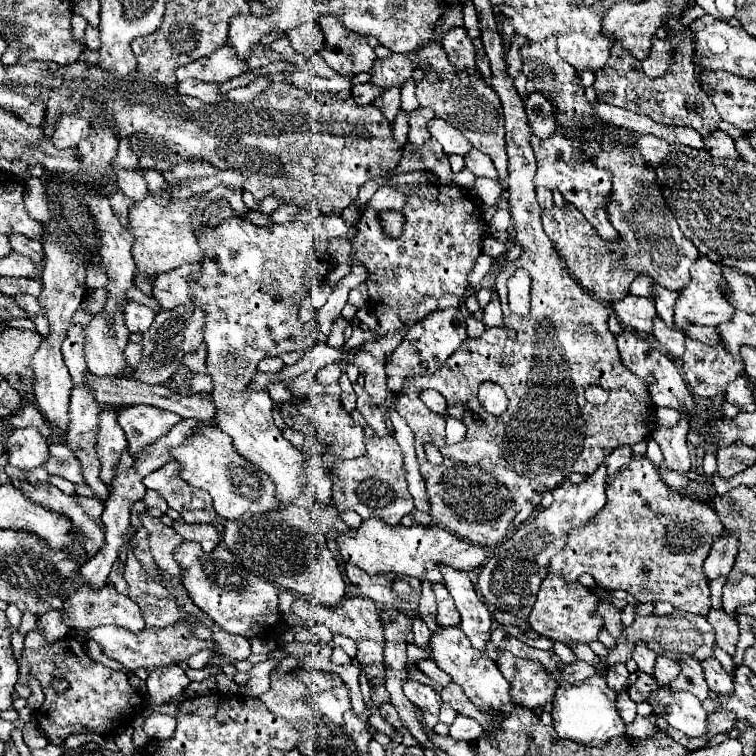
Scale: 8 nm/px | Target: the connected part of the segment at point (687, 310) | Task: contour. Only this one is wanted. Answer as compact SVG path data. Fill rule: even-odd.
M698 258L690 268L690 284L678 292L678 300L674 306L674 324L678 324L680 328L686 328L690 324L718 326L722 322L730 322L730 318L734 316L734 308L726 302L718 286L724 286L720 268L708 258Z

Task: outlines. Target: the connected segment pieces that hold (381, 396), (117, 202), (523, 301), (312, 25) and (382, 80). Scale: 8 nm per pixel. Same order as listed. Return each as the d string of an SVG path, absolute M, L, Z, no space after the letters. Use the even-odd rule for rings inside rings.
M358 350L352 358L352 364L358 366L360 374L364 376L366 384L366 392L372 396L372 402L376 406L382 406L384 400L388 398L388 388L386 388L386 372L384 372L384 364L378 362L372 354Z
M116 192L116 194L112 194L110 204L112 204L112 210L114 210L114 214L118 216L120 224L126 228L126 226L128 226L128 210L130 210L130 206L132 206L132 200L130 200L126 194Z
M518 269L508 280L508 301L510 309L520 315L527 316L530 310L531 278L529 273Z
M316 20L288 30L286 36L298 52L320 52L324 48L324 34Z
M390 54L388 58L376 60L370 68L370 82L380 88L392 88L404 84L414 70L414 62L406 54Z

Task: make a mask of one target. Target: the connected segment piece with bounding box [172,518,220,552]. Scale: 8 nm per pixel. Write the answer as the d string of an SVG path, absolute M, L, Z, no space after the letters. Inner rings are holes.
M182 518L174 520L172 528L184 538L184 540L194 540L202 546L204 552L212 552L220 544L220 534L212 524L188 524Z

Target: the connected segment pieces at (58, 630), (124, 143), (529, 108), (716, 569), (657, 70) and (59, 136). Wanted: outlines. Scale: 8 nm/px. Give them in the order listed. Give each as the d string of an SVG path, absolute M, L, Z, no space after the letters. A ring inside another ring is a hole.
M56 610L46 612L46 614L42 614L42 616L38 618L38 630L42 632L42 636L44 636L44 640L46 640L48 644L66 638L68 632L70 632L70 628L60 620L60 614L58 614Z
M124 138L120 140L118 146L118 156L114 158L114 168L136 168L138 166L138 156L130 150L130 142Z
M534 92L528 96L526 102L526 116L528 116L528 124L534 132L534 136L538 138L550 138L554 134L554 108L548 106L546 98L542 98L542 94Z
M726 530L726 536L716 538L710 550L710 556L704 560L706 580L712 582L716 578L728 578L738 554L738 538Z
M652 38L652 48L646 60L642 60L642 70L648 78L660 78L666 74L672 58L670 58L670 46L672 42L666 38Z
M64 114L52 134L52 142L56 148L74 148L88 134L90 134L88 120L80 118L78 114Z

